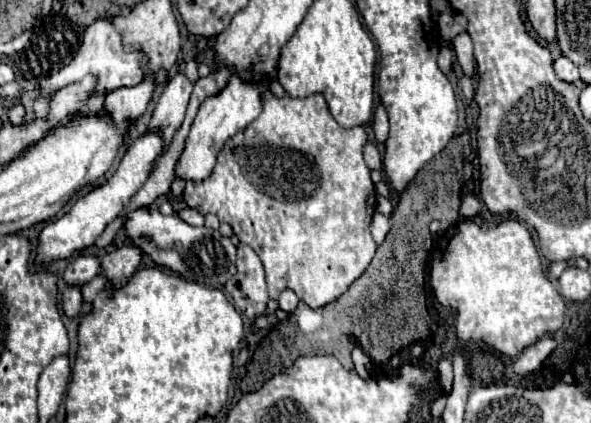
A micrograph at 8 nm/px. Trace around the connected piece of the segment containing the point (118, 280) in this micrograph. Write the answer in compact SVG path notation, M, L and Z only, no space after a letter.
M123 245L101 259L101 271L107 275L107 283L113 287L123 287L127 279L137 271L141 263L141 249L135 245Z

